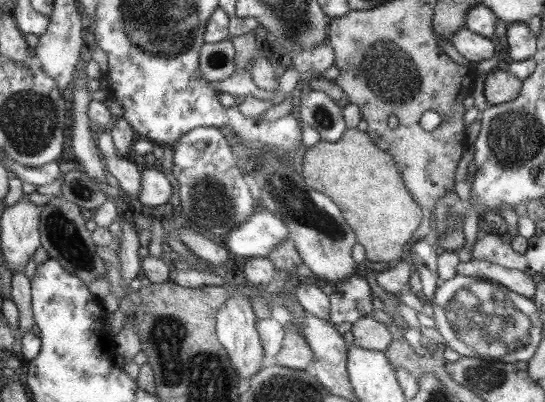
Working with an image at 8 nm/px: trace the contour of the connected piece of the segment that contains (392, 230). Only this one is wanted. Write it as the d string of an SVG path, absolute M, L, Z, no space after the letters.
M356 128L346 129L342 138L336 142L320 141L312 147L308 147L304 153L302 170L308 186L313 190L328 196L334 203L340 202L343 215L347 223L355 230L360 245L366 251L365 261L385 262L405 260L406 249L410 239L421 224L425 216L424 210L415 202L414 196L407 190L403 182L403 172L393 155L380 150L376 142L366 131Z

